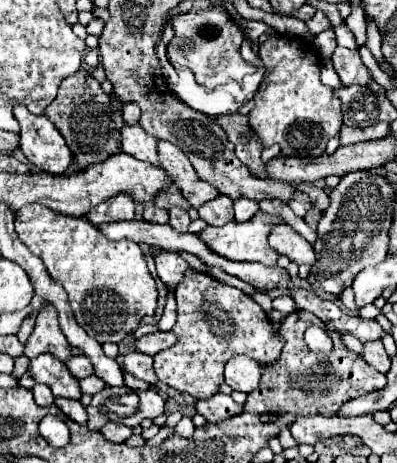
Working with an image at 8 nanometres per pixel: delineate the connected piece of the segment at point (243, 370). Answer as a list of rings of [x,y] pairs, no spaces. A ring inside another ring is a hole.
[[[236,355],[234,359],[230,359],[226,363],[224,379],[226,379],[226,383],[234,391],[250,393],[250,391],[254,391],[258,387],[260,371],[262,371],[262,365],[260,363],[256,363],[248,355]]]

